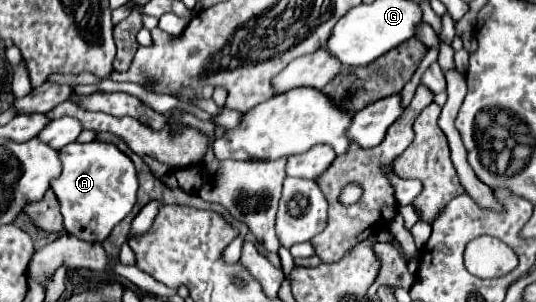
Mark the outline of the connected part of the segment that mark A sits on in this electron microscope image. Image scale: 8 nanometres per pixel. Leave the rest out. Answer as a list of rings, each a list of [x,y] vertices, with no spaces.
[[[91,141],[91,143],[71,143],[59,151],[63,171],[61,175],[51,183],[51,189],[55,191],[59,203],[61,203],[61,215],[67,233],[85,239],[85,241],[105,241],[105,237],[113,231],[113,227],[133,209],[135,195],[137,195],[137,173],[131,163],[131,159],[121,153],[115,145],[103,143],[103,141]]]

